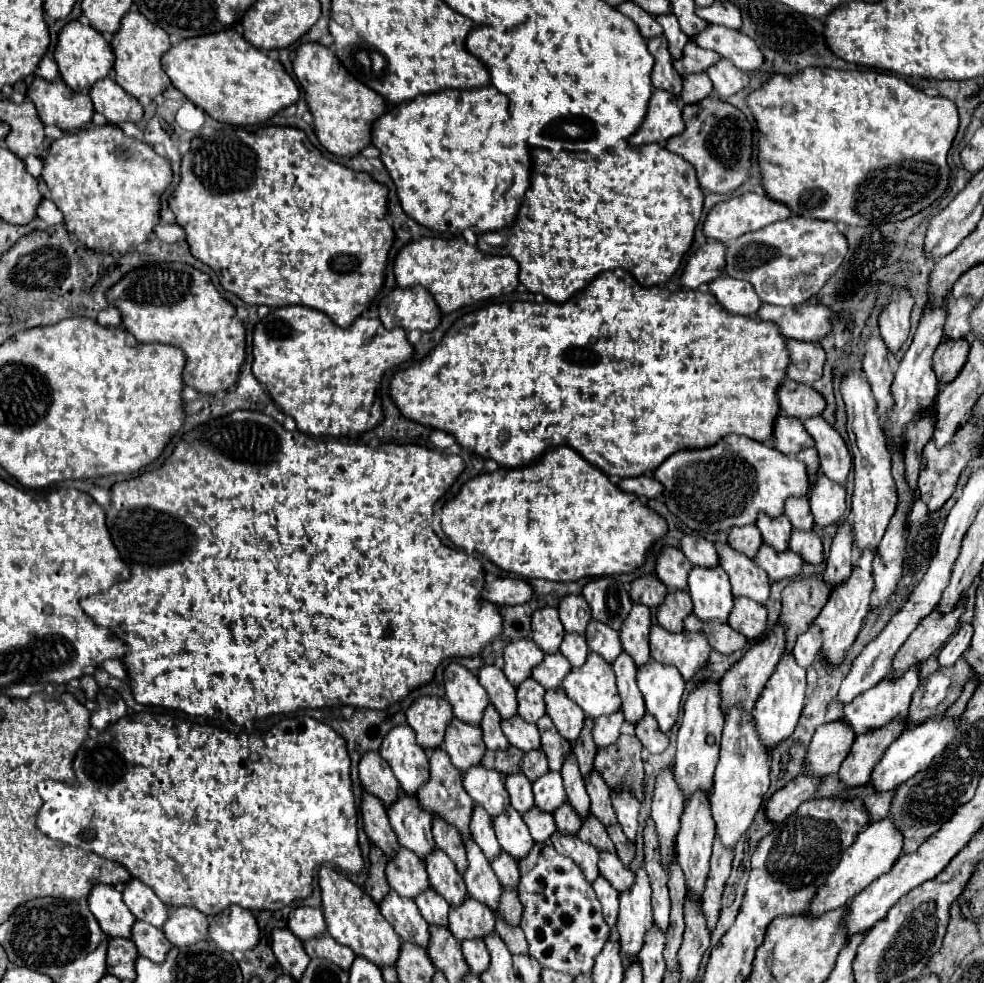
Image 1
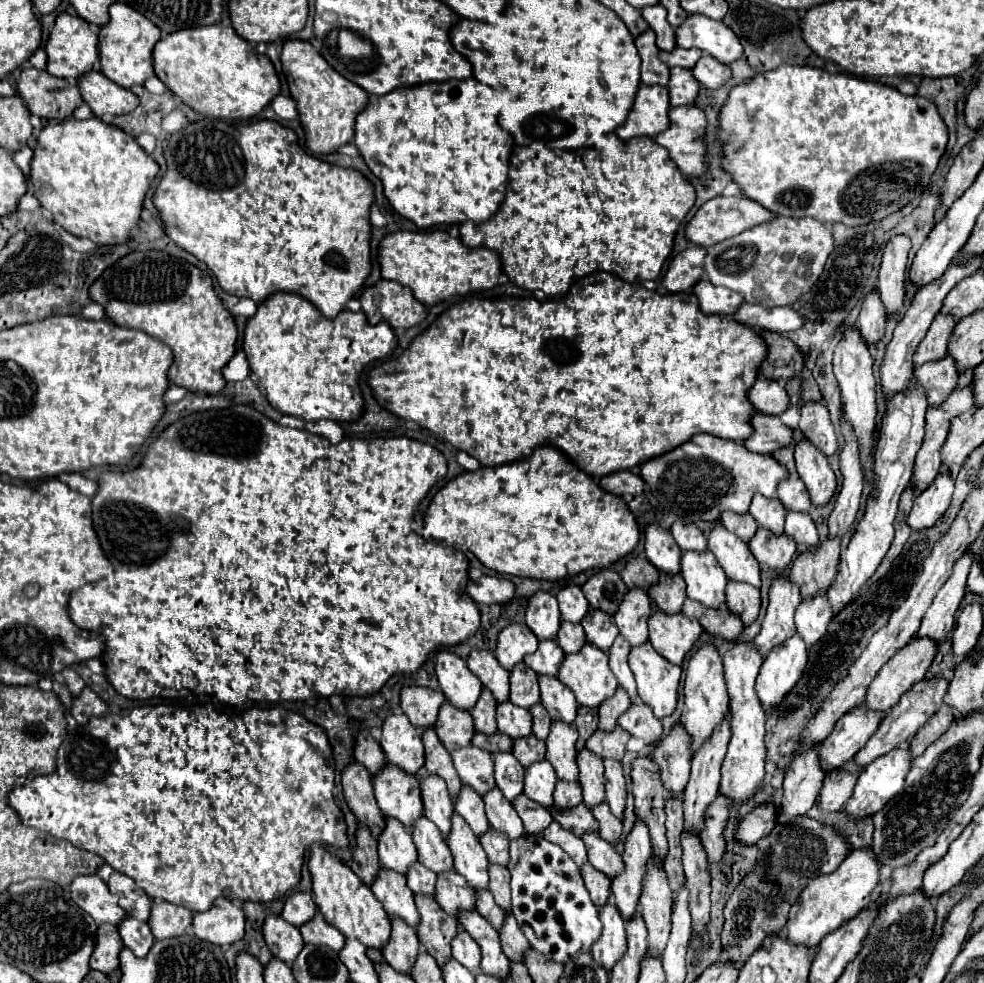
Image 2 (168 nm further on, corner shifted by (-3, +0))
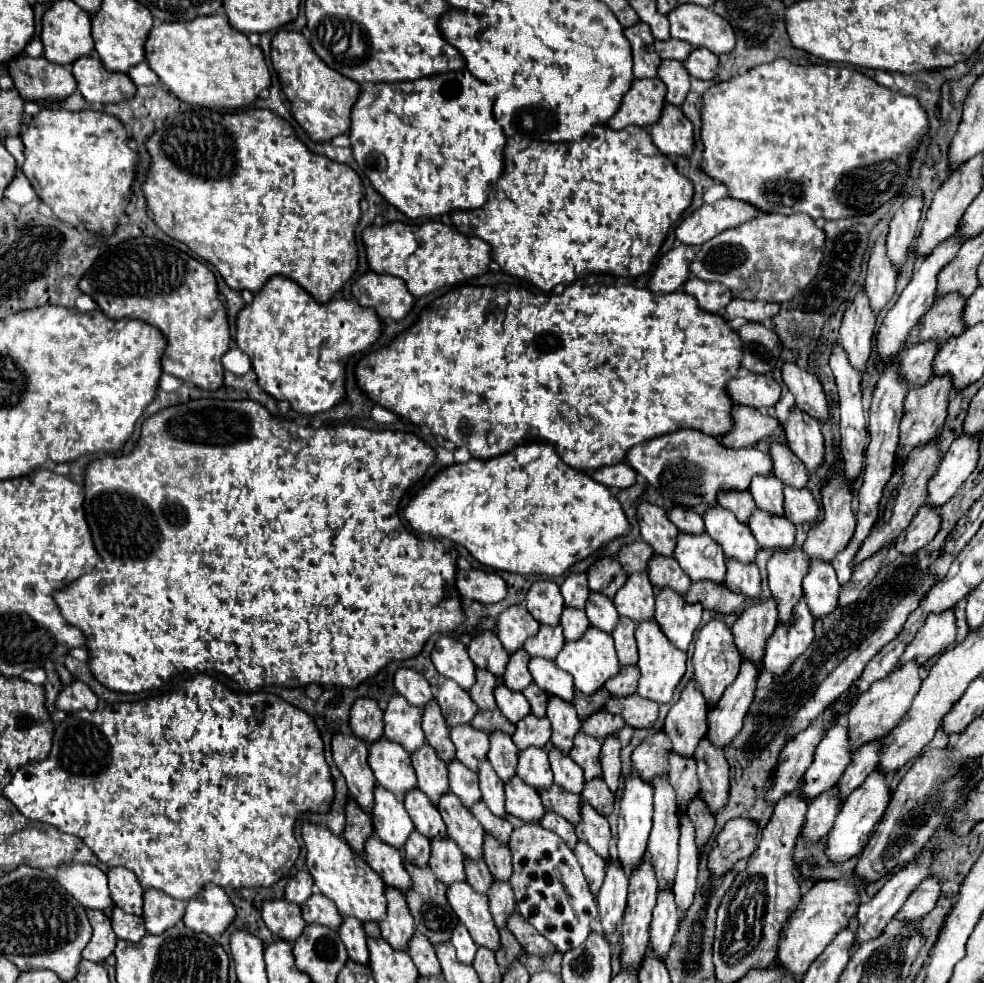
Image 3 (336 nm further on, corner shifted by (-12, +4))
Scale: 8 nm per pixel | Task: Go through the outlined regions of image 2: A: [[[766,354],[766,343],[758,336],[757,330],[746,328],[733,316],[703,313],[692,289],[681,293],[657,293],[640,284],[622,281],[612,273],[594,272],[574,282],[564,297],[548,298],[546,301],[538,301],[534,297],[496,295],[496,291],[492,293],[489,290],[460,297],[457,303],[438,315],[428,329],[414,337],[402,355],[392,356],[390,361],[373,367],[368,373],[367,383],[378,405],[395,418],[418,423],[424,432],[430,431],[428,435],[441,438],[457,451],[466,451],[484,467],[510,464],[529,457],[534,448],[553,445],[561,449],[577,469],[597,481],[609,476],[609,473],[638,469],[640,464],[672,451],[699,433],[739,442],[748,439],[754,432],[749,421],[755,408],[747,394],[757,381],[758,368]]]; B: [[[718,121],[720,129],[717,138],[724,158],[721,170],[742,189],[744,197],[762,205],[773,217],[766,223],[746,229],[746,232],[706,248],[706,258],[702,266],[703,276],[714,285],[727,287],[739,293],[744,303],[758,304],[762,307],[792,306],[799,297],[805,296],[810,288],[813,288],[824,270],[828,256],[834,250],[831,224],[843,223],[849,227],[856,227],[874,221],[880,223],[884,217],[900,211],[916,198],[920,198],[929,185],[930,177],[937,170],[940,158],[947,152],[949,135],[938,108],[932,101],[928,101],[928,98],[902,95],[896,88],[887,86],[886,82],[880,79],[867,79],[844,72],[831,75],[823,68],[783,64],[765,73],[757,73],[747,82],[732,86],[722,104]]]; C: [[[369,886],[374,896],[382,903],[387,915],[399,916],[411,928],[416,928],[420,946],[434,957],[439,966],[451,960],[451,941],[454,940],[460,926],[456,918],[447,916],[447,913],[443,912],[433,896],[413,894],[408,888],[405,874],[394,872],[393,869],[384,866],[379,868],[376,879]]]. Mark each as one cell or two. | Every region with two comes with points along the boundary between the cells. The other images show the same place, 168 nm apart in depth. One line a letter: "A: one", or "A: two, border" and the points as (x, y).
A: one
B: two, border (773, 216), (809, 216), (829, 227)
C: two, border (415, 895), (413, 899), (418, 913), (416, 928)

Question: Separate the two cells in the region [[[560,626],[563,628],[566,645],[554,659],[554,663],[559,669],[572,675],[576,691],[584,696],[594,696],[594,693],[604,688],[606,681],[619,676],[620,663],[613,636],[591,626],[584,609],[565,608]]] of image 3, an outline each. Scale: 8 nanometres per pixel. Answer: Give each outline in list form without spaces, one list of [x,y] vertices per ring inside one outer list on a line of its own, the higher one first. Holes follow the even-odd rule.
[[[565,608],[561,615],[560,626],[563,628],[566,642],[578,641],[592,627],[585,610],[573,608]]]
[[[593,626],[578,641],[566,642],[554,663],[559,669],[572,675],[576,691],[584,696],[594,696],[594,693],[604,688],[606,681],[619,676],[620,671],[613,636]]]

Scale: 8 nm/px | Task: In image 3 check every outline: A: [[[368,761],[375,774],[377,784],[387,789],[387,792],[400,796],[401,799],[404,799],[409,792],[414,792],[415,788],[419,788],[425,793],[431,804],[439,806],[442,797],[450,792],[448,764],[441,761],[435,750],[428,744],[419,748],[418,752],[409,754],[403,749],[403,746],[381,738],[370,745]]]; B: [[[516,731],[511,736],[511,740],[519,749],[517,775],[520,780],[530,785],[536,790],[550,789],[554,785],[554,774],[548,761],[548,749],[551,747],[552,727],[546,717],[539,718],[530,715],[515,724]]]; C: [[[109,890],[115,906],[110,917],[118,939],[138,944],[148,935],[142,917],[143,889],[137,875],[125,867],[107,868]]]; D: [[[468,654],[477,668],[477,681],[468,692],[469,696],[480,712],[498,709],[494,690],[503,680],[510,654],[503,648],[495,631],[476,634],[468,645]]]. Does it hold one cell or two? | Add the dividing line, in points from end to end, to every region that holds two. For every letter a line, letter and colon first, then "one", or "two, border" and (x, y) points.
A: two, border (410, 754), (410, 761), (417, 778), (417, 787)
B: two, border (547, 749), (545, 747), (529, 747), (519, 751)
C: two, border (115, 906), (118, 905), (127, 912), (141, 916)
D: two, border (477, 668), (485, 668), (499, 680)

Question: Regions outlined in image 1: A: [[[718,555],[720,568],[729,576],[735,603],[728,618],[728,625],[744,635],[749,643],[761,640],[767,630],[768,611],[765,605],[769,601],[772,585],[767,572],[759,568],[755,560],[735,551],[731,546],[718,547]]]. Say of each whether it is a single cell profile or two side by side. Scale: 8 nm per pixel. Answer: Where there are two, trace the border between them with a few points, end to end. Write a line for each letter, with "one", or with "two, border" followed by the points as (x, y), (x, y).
A: two, border (734, 598), (746, 596), (764, 606)

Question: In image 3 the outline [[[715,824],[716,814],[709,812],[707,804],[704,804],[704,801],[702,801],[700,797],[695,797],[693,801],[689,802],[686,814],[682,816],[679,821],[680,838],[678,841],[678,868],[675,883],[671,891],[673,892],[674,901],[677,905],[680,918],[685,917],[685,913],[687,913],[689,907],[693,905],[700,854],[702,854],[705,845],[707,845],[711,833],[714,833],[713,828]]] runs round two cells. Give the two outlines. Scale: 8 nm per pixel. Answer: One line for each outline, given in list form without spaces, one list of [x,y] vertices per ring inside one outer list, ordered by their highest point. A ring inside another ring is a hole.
[[[700,797],[693,798],[693,801],[689,802],[686,814],[691,821],[695,829],[695,845],[699,854],[702,854],[705,845],[711,837],[711,833],[714,833],[714,827],[716,824],[716,814],[710,813],[707,804]]]
[[[684,815],[679,821],[678,868],[672,887],[674,901],[680,918],[685,917],[693,905],[697,885],[697,872],[700,854],[695,845],[695,829],[690,819]]]

